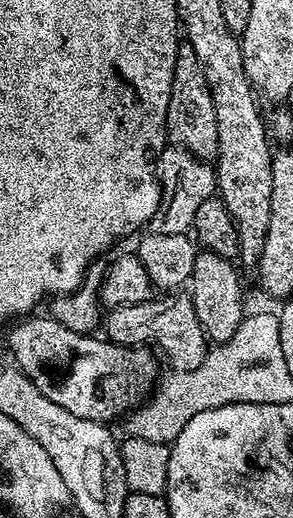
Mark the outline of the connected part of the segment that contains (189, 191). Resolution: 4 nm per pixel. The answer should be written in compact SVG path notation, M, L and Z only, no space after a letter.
M167 146L159 155L157 175L161 185L161 203L158 212L150 222L150 231L159 234L186 233L194 225L194 216L201 204L216 195L215 169L206 159L194 156L187 148Z

